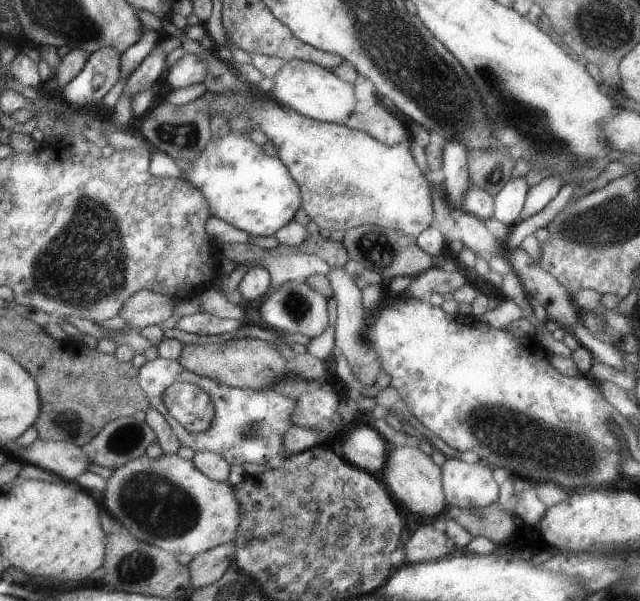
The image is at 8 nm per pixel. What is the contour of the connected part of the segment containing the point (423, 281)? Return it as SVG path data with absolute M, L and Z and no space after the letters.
M430 268L415 276L404 291L407 297L425 300L431 293L439 293L441 296L445 293L451 294L464 284L465 277L458 269L452 273L446 273L442 269Z

